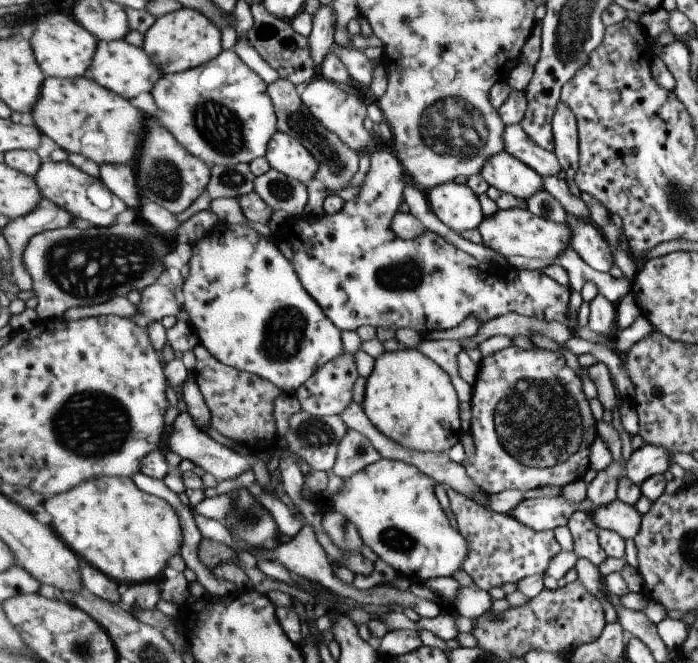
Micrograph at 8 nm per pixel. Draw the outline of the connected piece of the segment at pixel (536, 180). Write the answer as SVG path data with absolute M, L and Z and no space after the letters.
M507 151L487 160L481 176L491 187L526 201L537 192L546 190L544 176Z

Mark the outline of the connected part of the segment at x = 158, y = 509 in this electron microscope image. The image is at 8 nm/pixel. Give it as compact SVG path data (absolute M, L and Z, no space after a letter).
M103 476L87 480L69 492L45 500L43 509L52 516L51 526L62 540L89 564L97 566L113 579L125 584L161 581L169 560L181 552L183 526L181 516L163 498L145 492L129 476Z

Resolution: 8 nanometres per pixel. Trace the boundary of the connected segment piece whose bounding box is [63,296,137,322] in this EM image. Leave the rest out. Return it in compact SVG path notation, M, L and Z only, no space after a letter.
M115 296L105 303L99 303L89 307L70 308L63 317L71 322L87 320L87 318L99 318L99 316L122 316L123 318L135 316L137 305L129 302L127 296Z

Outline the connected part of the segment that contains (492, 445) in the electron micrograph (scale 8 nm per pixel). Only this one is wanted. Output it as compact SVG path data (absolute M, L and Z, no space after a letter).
M519 346L499 350L490 356L487 356L480 362L479 376L477 376L477 384L473 387L471 395L471 430L470 434L473 438L474 453L462 462L465 466L471 480L478 484L486 493L497 494L510 490L535 490L535 488L543 488L543 486L557 486L562 489L564 486L583 480L587 470L589 470L589 454L591 454L591 444L593 440L598 439L597 421L593 418L589 400L583 392L583 380L575 374L573 368L569 368L567 360L559 352L550 352L542 348L534 347L531 350L523 350Z

